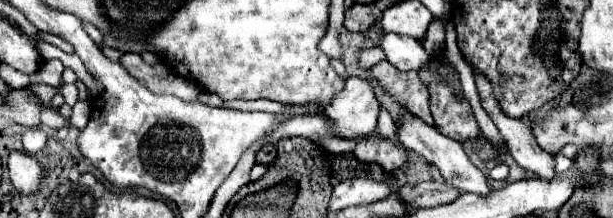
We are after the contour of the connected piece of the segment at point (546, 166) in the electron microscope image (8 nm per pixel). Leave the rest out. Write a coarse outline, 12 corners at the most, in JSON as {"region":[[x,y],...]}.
{"region":[[475,83],[483,109],[507,141],[511,157],[539,177],[555,177],[555,157],[535,143],[527,123],[505,117],[491,83]]}

